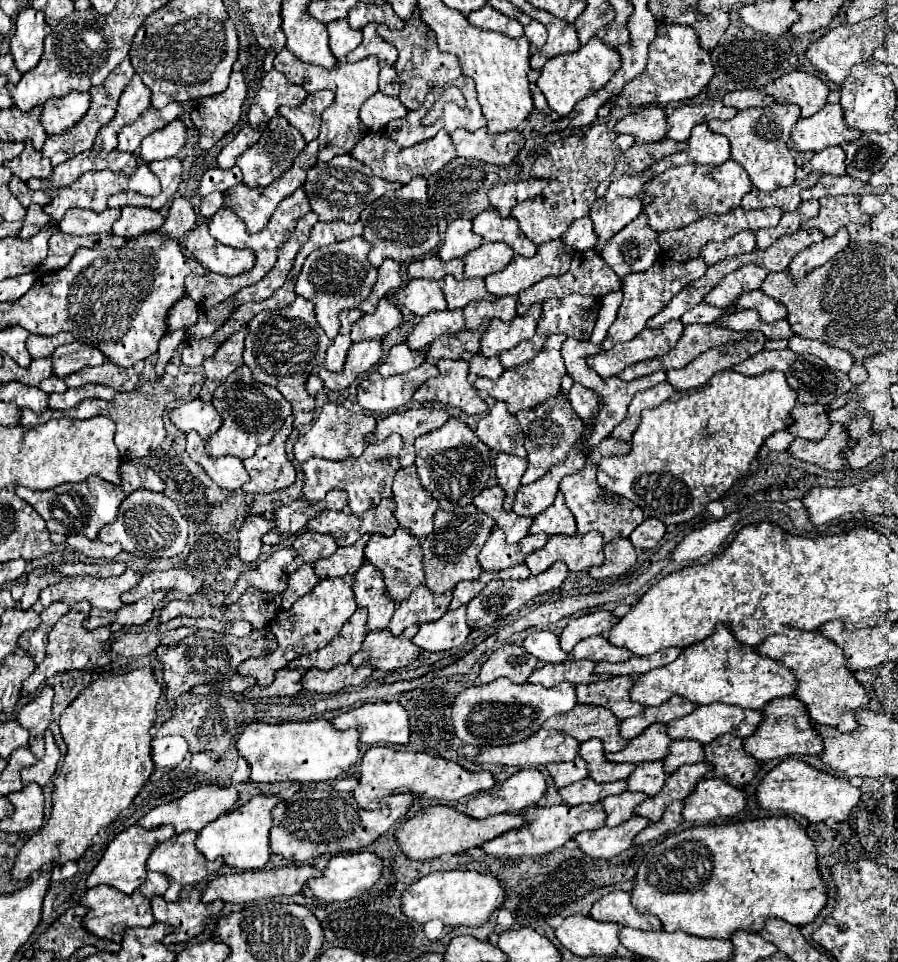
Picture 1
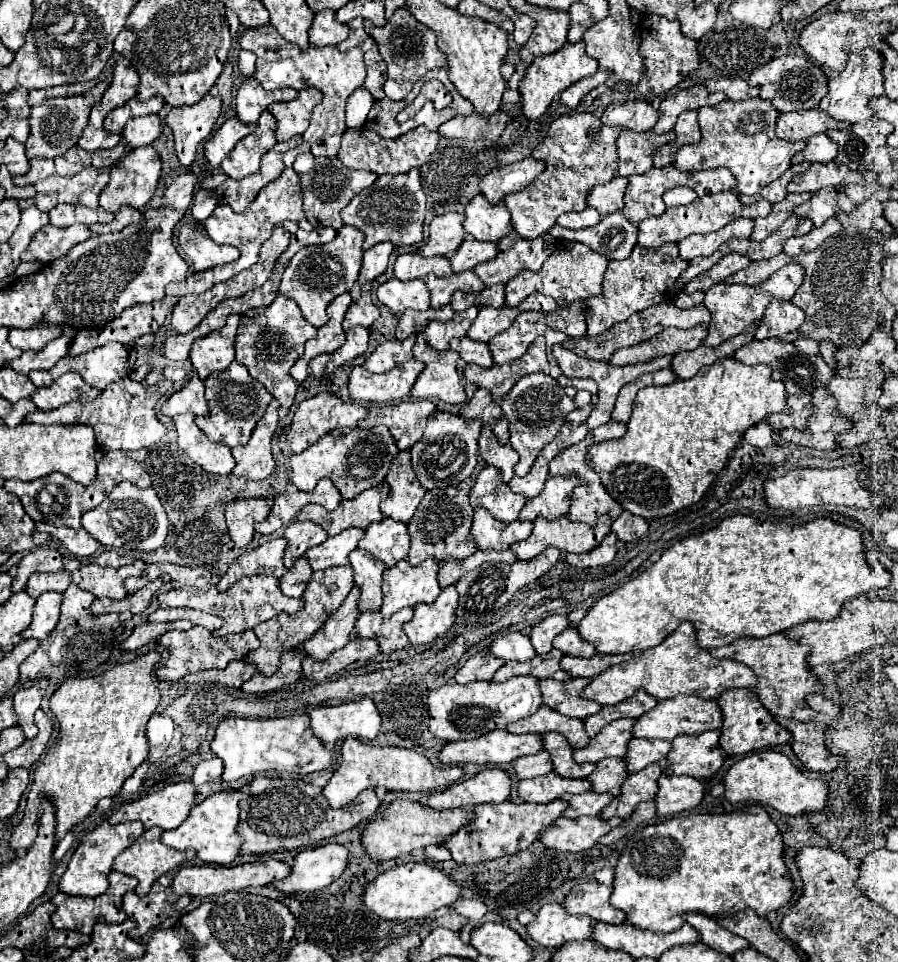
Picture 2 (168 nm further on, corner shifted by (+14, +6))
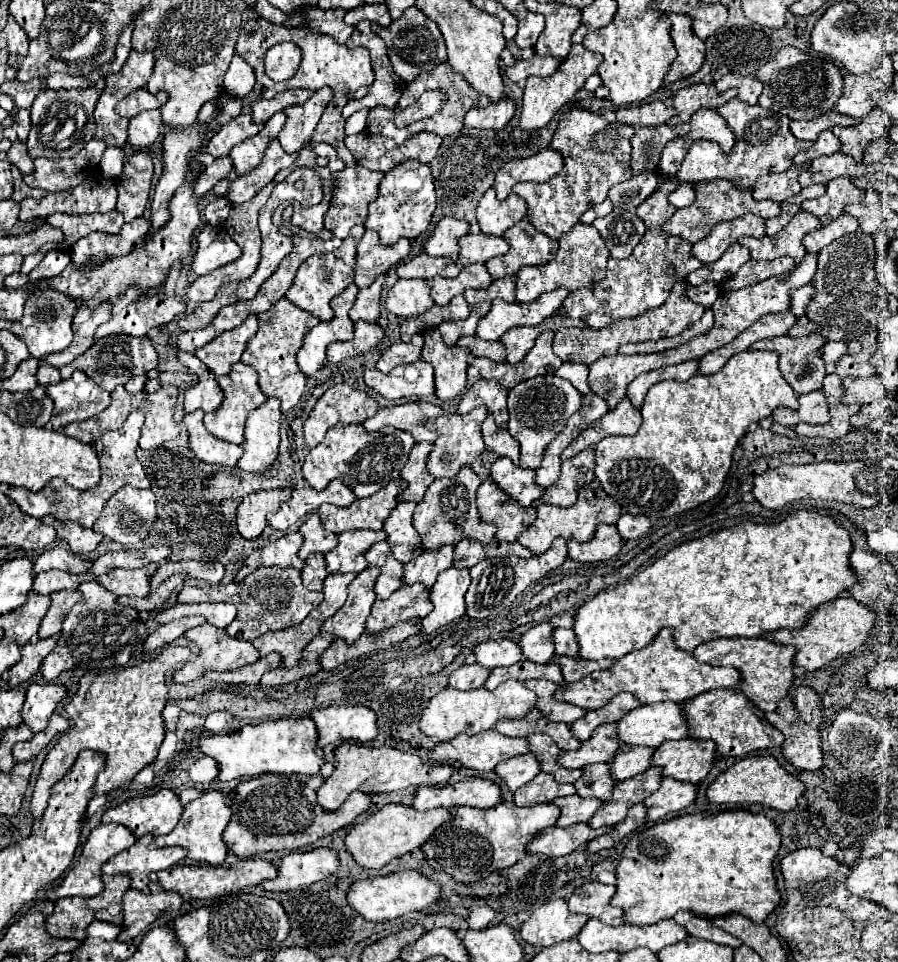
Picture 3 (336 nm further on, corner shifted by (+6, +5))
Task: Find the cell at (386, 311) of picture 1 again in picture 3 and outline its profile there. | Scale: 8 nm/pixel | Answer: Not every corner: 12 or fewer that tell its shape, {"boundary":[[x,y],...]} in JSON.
{"boundary":[[380,275],[358,291],[350,309],[352,321],[378,321],[382,285]]}

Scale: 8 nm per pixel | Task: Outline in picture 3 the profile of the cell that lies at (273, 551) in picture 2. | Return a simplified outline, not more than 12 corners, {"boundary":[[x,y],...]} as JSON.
{"boundary":[[286,533],[252,553],[238,573],[284,565],[302,569],[302,535]]}

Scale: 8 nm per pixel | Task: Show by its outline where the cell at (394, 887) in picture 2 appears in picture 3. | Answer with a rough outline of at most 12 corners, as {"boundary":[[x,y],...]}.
{"boundary":[[418,871],[354,881],[350,909],[366,921],[398,919],[438,901]]}

